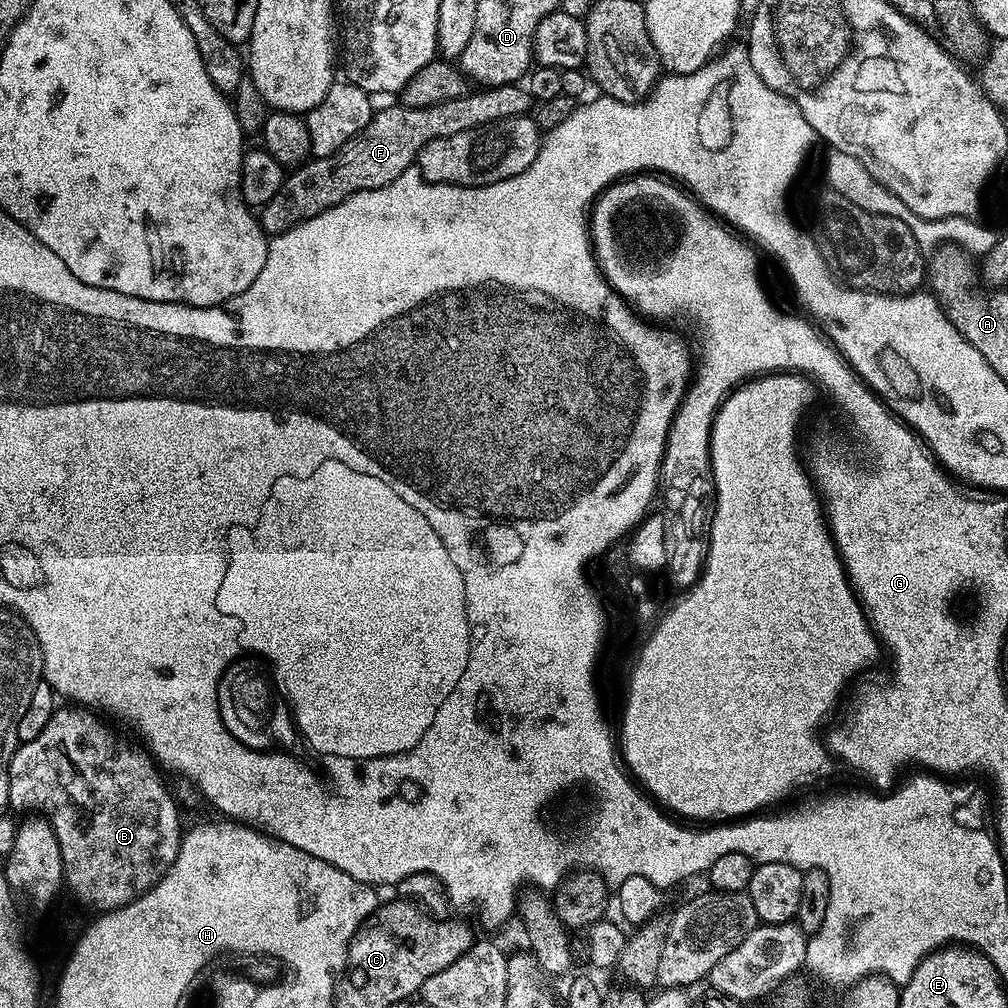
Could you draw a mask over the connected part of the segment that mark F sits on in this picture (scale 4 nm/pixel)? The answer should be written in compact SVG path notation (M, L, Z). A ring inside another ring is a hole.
M515 83L472 90L462 98L429 108L395 106L396 108L384 108L381 112L379 109L372 121L354 138L350 138L346 146L329 156L309 159L299 168L289 171L284 177L282 190L278 190L278 194L274 194L274 198L270 198L270 202L259 209L260 226L268 234L290 230L330 210L330 206L340 204L350 194L381 188L394 182L394 178L398 178L402 170L417 163L424 144L438 138L450 138L450 134L462 134L462 130L481 128L495 120L525 115L533 104L532 97L526 94L524 87Z

